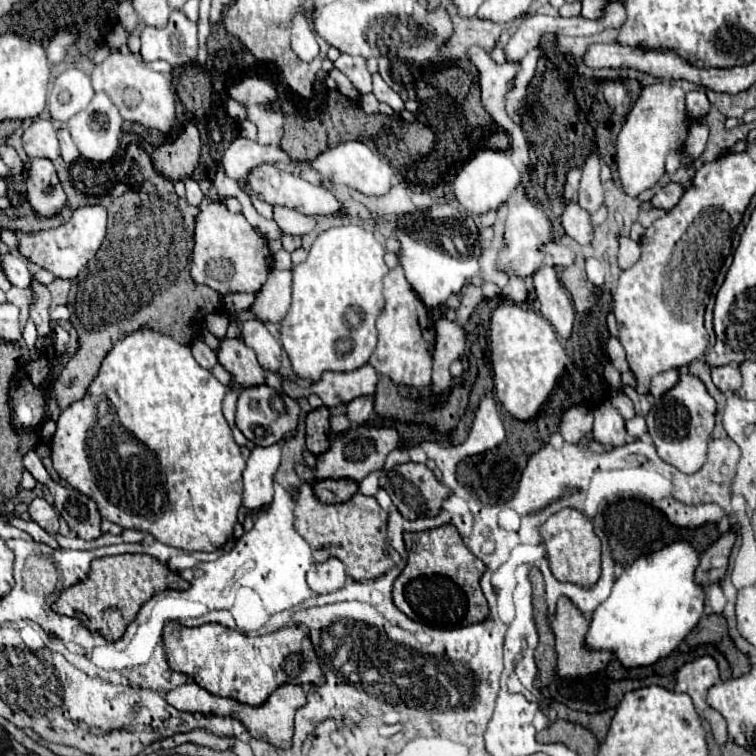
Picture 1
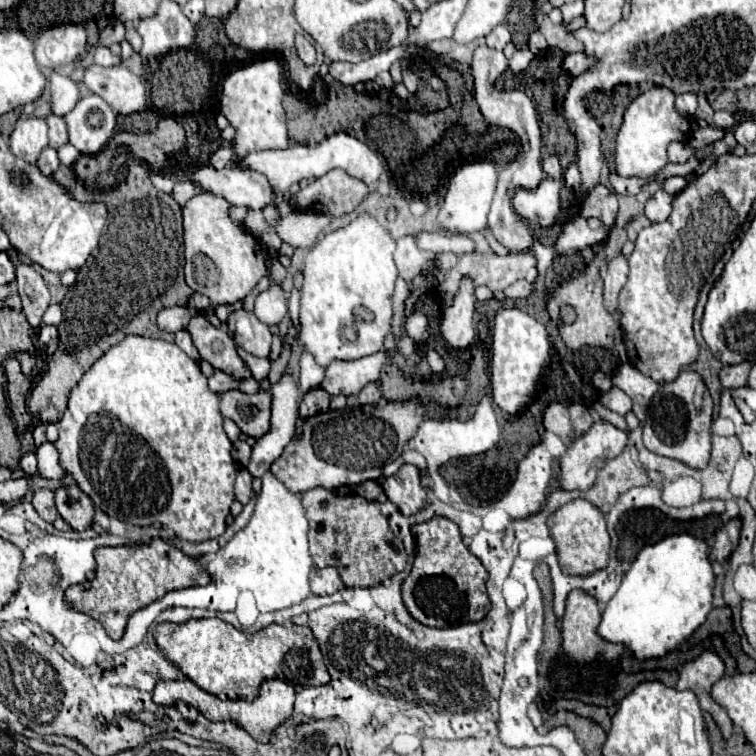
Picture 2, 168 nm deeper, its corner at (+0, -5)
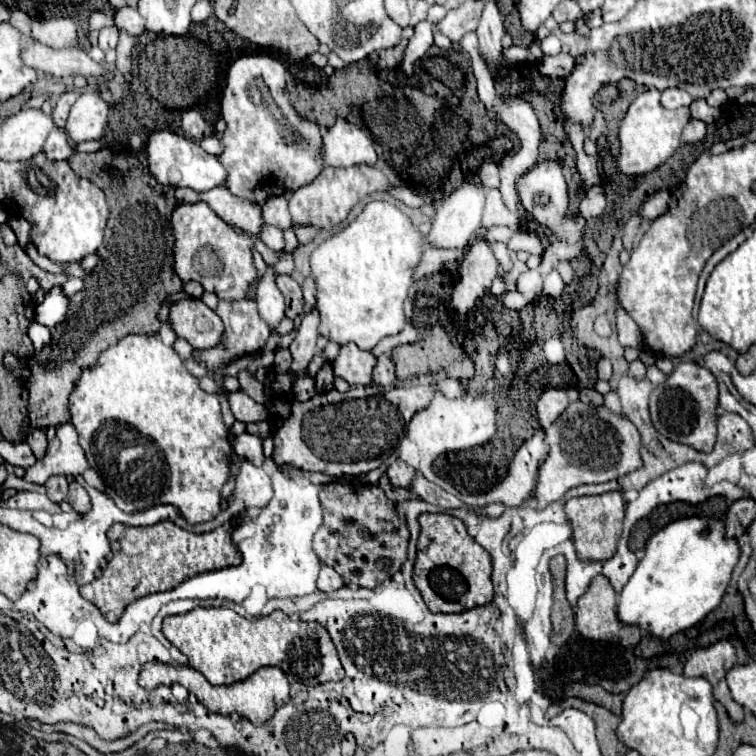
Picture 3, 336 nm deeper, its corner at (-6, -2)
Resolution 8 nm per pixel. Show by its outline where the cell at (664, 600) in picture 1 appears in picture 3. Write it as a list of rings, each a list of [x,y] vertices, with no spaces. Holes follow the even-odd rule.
[[[688,517],[670,523],[650,537],[644,557],[624,585],[618,603],[620,623],[646,629],[662,641],[694,627],[720,605],[738,557],[738,543],[726,537],[722,521],[712,517]]]

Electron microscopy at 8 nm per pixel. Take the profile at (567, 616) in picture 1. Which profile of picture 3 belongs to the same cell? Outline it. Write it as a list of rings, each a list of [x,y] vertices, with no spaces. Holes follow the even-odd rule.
[[[596,575],[588,591],[578,599],[576,629],[586,639],[620,643],[624,647],[640,641],[638,627],[624,627],[616,619],[616,593],[604,575]]]

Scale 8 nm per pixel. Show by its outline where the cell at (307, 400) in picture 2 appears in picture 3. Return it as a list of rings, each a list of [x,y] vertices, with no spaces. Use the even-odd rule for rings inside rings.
[[[324,365],[324,367],[316,373],[314,381],[316,381],[316,393],[320,393],[320,391],[332,391],[332,389],[334,389],[332,365]]]

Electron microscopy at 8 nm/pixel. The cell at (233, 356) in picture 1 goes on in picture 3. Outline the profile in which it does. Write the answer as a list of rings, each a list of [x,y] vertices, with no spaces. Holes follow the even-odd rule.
[[[182,299],[170,309],[170,323],[178,337],[184,337],[196,349],[212,349],[224,337],[220,317],[200,299]]]

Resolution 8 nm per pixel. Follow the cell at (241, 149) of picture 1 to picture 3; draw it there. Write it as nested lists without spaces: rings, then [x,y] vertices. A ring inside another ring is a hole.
[[[338,119],[324,135],[320,151],[324,165],[328,167],[350,167],[350,165],[376,165],[378,155],[374,141],[360,127]]]

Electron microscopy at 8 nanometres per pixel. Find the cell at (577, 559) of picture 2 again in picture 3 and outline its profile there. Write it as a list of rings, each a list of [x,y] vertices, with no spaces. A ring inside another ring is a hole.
[[[618,491],[592,495],[592,497],[574,497],[564,505],[568,523],[572,527],[572,541],[576,547],[578,559],[584,561],[606,561],[614,555],[624,519],[624,501]]]

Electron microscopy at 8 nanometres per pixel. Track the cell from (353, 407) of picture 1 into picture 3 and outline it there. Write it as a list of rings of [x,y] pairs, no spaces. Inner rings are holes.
[[[380,355],[378,357],[378,363],[374,367],[374,375],[372,375],[372,383],[374,385],[380,385],[384,389],[392,387],[396,381],[396,375],[394,375],[394,363],[390,361],[388,355]]]

